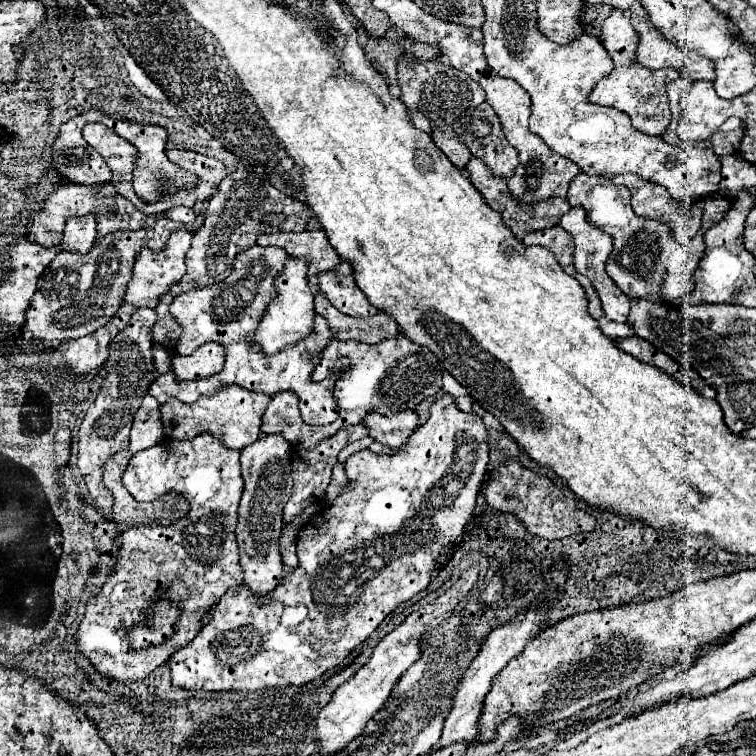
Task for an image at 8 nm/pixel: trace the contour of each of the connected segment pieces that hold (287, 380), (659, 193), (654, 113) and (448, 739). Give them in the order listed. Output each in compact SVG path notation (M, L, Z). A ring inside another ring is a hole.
M250 246L236 256L234 270L226 278L226 282L184 292L174 298L170 308L174 318L184 328L176 346L178 354L192 354L196 348L200 348L206 342L220 342L222 346L226 346L228 354L226 354L224 370L210 378L200 378L194 382L178 382L172 370L158 376L156 382L152 384L152 394L158 398L160 404L168 402L170 398L190 404L190 402L196 402L200 396L210 396L212 392L216 392L216 388L224 388L224 384L236 384L252 392L264 392L268 396L274 396L276 392L282 392L282 390L292 390L298 396L300 416L306 424L324 426L338 418L338 404L332 396L332 390L338 377L350 366L350 360L340 358L336 363L337 367L333 368L330 375L323 381L314 383L310 380L314 370L312 356L320 354L326 348L326 344L332 340L332 330L328 328L328 320L324 320L324 316L316 314L314 318L316 324L312 328L312 334L300 340L300 344L292 344L284 348L284 352L278 352L276 356L264 356L260 348L252 344L252 336L260 320L264 318L264 312L270 300L276 298L274 280L282 272L286 260L288 260L288 254L282 248Z
M618 174L618 176L612 176L610 180L614 184L624 184L630 190L630 194L632 194L632 208L634 208L636 216L652 218L656 222L668 224L672 228L672 232L674 232L678 242L688 242L700 230L700 218L702 218L702 206L704 206L702 200L694 200L694 204L688 202L688 200L686 202L684 200L676 200L676 198L670 196L670 192L664 186L654 184L654 182L646 182L640 176L636 176L636 174Z
M614 10L604 20L600 42L608 50L610 58L614 60L614 70L610 76L606 76L604 80L596 84L596 88L590 94L590 100L600 106L612 106L612 108L626 112L632 120L632 128L636 128L638 132L650 134L650 136L662 136L670 124L670 106L668 106L666 86L674 82L680 76L680 72L676 72L674 68L648 70L636 60L638 34L634 32L630 24L628 10Z
M540 608L536 610L528 610L524 616L516 616L512 618L510 622L506 622L504 626L498 626L494 628L486 640L482 642L482 648L478 652L478 656L472 660L472 664L468 666L468 670L464 672L462 676L462 684L454 696L454 704L452 704L452 710L450 714L446 716L444 720L444 730L442 730L442 736L440 740L432 746L432 752L434 750L440 750L440 748L446 748L446 746L452 746L456 742L472 742L476 738L476 724L478 724L478 718L480 718L480 708L482 708L482 700L484 696L488 694L490 690L490 682L492 678L514 658L520 654L520 650L524 650L524 646L528 644L528 640L532 640L538 632L542 632L546 626L544 626L544 612L540 612Z

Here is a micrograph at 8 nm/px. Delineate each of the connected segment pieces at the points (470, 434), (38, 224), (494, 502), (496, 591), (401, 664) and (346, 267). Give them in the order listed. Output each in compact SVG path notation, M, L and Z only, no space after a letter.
M444 394L442 398L438 398L432 408L430 408L430 418L424 426L420 426L408 440L408 444L404 448L400 448L400 452L390 454L376 454L366 450L354 452L348 460L346 460L346 476L348 476L348 488L344 488L338 498L320 514L316 514L306 526L302 526L300 534L298 534L298 566L284 574L282 584L278 584L272 590L272 596L268 596L268 600L256 600L252 596L252 592L248 592L246 584L240 586L232 586L226 590L226 594L220 598L220 602L212 608L212 618L210 622L198 632L198 636L184 648L180 648L170 660L170 670L172 670L172 684L186 688L186 690L246 690L240 688L240 684L258 684L258 690L264 688L276 688L276 686L302 686L306 682L312 682L314 678L318 678L320 674L324 674L330 668L336 668L342 664L342 660L358 646L362 644L376 628L378 624L400 606L400 602L410 600L412 596L416 596L418 592L422 592L428 584L430 578L434 574L434 570L438 566L442 566L448 560L450 550L462 542L462 536L466 532L466 524L470 522L474 508L476 508L476 498L480 492L480 484L486 476L486 464L488 464L488 442L486 442L486 426L482 422L480 416L476 414L464 414L456 408L454 400L450 394Z
M62 184L56 188L56 192L52 192L48 196L44 208L40 212L32 212L32 216L28 216L28 220L24 220L24 224L20 224L20 228L24 228L28 238L32 236L35 242L49 248L61 243L64 224L70 216L82 218L88 214L94 214L98 218L96 240L104 238L108 232L140 230L140 228L148 228L148 226L152 226L152 222L156 222L156 216L146 216L140 210L136 210L136 206L130 200L126 200L124 196L120 196L112 184L102 184L100 188L98 186L80 186L80 184Z
M510 460L510 464L498 468L492 476L488 476L482 490L484 490L484 500L492 508L518 516L526 524L530 534L536 534L548 540L566 538L578 532L590 532L598 526L596 520L584 508L578 506L580 502L570 490L558 488L552 480L540 474L534 474L532 470L524 468L516 460Z
M498 574L498 576L494 576L494 578L490 580L490 584L488 584L488 586L484 588L484 592L480 594L480 602L490 604L490 602L496 602L500 596L502 596L502 576Z
M478 562L472 564L470 568L466 568L462 572L458 582L450 590L446 590L434 602L412 612L400 626L396 626L386 638L382 638L378 642L370 660L334 692L332 702L328 706L324 706L316 718L316 738L320 740L320 750L324 754L336 754L336 752L344 750L356 736L360 736L360 732L364 732L366 724L374 718L374 714L390 698L390 692L396 686L396 682L400 680L400 676L420 658L420 652L422 652L420 644L422 644L424 636L428 632L432 632L434 628L438 628L446 618L450 618L454 608L458 606L458 602L464 600L466 594L472 590L472 586L478 580L478 570L480 570Z
M342 260L334 270L318 272L318 290L334 308L348 316L366 318L380 312L366 300L364 292L356 286L352 266L346 260Z

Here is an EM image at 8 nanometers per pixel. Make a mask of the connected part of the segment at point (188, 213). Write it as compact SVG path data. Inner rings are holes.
M178 206L178 208L170 208L170 210L164 212L162 216L164 216L164 218L170 218L170 220L176 220L176 222L188 224L188 222L194 220L194 210L192 210L192 208L182 208L182 206Z

